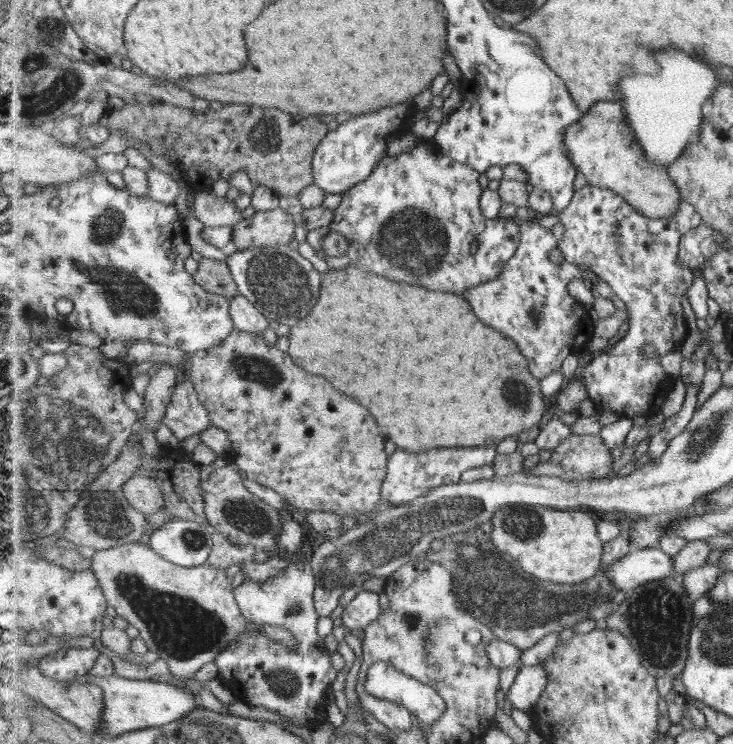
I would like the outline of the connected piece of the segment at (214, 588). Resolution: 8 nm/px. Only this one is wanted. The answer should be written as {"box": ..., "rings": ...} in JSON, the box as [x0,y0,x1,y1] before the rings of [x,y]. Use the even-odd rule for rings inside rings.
{"box":[90,544,263,682],"rings":[[[123,544],[113,548],[95,551],[92,554],[90,568],[95,572],[101,590],[107,598],[107,604],[113,607],[117,616],[127,618],[130,624],[139,629],[140,638],[146,649],[156,652],[166,660],[169,671],[177,676],[197,682],[195,674],[209,662],[215,662],[217,655],[227,650],[231,643],[241,639],[245,631],[263,631],[263,626],[253,624],[241,612],[235,598],[233,577],[227,576],[227,570],[208,563],[196,567],[183,567],[167,562],[151,546],[145,544]]]}

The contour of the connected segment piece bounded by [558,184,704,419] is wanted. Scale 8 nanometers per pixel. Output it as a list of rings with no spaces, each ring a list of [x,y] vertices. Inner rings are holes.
[[[587,184],[576,191],[570,206],[558,217],[565,228],[564,236],[558,241],[558,247],[565,253],[566,260],[573,265],[588,267],[596,277],[605,281],[618,298],[624,302],[629,319],[626,324],[626,334],[611,348],[593,358],[585,366],[583,378],[589,396],[602,409],[612,409],[615,414],[624,418],[649,418],[665,406],[673,378],[665,372],[659,359],[647,359],[639,352],[641,346],[651,342],[657,352],[663,356],[669,350],[679,348],[687,338],[689,328],[683,314],[683,294],[693,286],[693,280],[698,271],[681,264],[679,256],[680,243],[683,235],[704,223],[701,214],[684,199],[679,213],[667,218],[645,217],[635,211],[623,196],[611,189],[595,187]]]

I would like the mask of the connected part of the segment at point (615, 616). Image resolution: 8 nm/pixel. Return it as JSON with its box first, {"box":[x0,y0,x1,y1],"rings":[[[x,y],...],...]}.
{"box":[607,577,695,677],"rings":[[[665,577],[659,580],[651,580],[638,586],[627,599],[619,605],[619,608],[607,618],[607,628],[620,630],[639,651],[643,664],[656,677],[681,676],[689,658],[689,643],[691,640],[691,629],[693,629],[693,608],[695,600],[685,590],[682,580],[674,577]]]}

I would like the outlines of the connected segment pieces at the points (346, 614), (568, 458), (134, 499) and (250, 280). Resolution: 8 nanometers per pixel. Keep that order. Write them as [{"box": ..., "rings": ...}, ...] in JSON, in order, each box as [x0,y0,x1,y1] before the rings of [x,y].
[{"box":[338,590,379,629],"rings":[[[361,590],[359,594],[338,613],[338,619],[350,629],[365,629],[379,618],[379,594]]]},{"box":[524,434,616,480],"rings":[[[572,434],[561,446],[552,451],[549,461],[537,463],[535,468],[524,473],[535,476],[557,476],[565,480],[605,479],[608,474],[611,476],[616,461],[612,449],[605,445],[601,435],[577,436],[577,434]]]},{"box":[124,475,165,515],"rings":[[[136,475],[124,485],[124,492],[135,511],[145,515],[163,509],[165,506],[165,493],[160,483],[154,478]]]},{"box":[226,245,321,326],"rings":[[[288,245],[257,246],[249,250],[227,250],[226,260],[239,286],[240,294],[247,296],[270,320],[286,326],[295,326],[307,316],[321,298],[321,276],[315,266]]]}]

